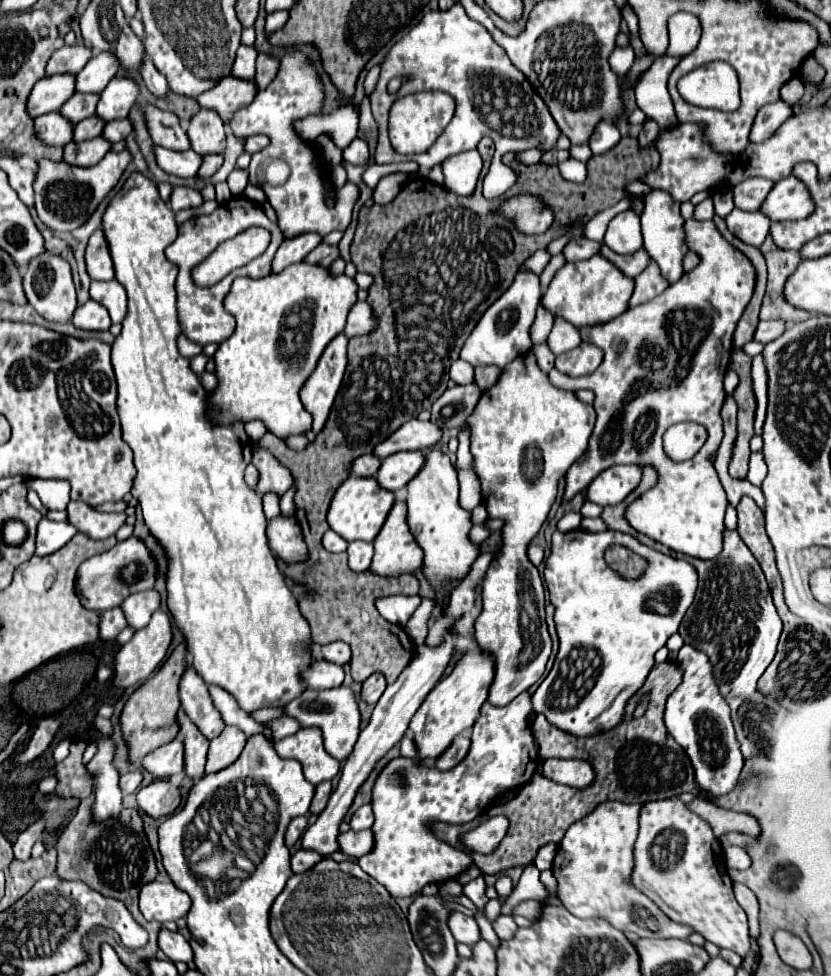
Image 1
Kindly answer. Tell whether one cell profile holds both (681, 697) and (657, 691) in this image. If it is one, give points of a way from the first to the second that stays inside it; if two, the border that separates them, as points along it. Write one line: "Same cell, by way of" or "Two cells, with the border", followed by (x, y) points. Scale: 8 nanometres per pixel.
Two cells, with the border (675, 663), (682, 669), (683, 682), (680, 682), (680, 685), (668, 696), (664, 710), (664, 724), (668, 732), (674, 737), (674, 740), (686, 752)

